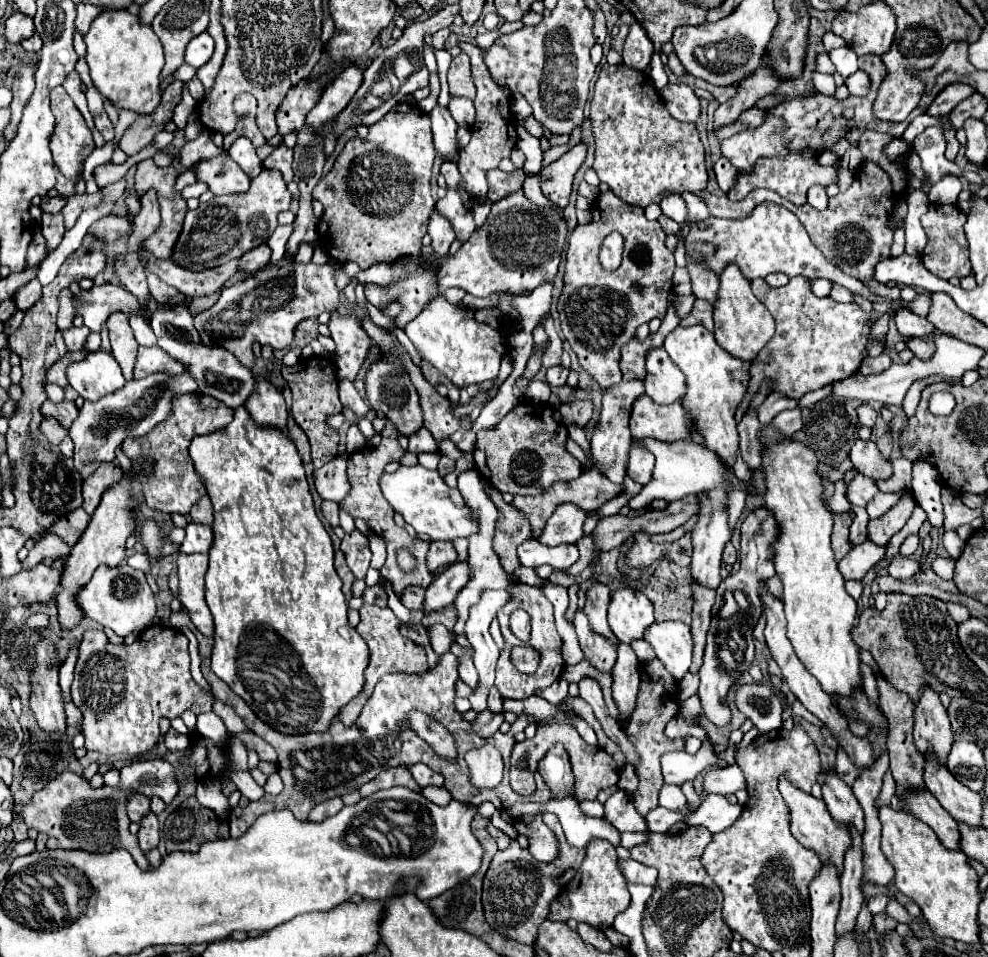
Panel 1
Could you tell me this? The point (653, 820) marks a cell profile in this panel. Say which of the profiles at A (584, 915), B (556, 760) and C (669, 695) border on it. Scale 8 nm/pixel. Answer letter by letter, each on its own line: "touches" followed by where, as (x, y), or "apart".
A: apart
B: apart
C: touches (650, 810)

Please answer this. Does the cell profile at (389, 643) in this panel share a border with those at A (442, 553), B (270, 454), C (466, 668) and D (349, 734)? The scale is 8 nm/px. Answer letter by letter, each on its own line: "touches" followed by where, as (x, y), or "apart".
A: apart
B: touches (363, 672)
C: apart
D: touches (373, 692)

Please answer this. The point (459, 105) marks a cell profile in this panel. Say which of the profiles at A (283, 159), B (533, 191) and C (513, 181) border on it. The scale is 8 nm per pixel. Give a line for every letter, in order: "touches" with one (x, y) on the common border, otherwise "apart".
A: apart
B: apart
C: apart

